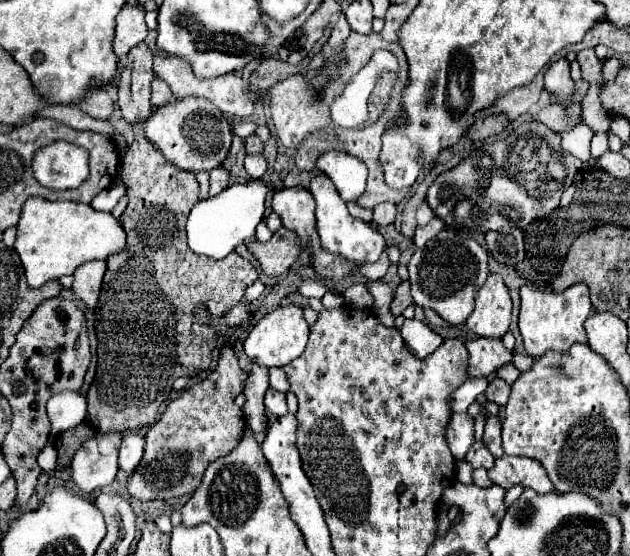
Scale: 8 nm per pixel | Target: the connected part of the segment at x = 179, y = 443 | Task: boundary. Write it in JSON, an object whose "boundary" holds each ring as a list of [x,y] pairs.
{"boundary":[[[228,338],[222,346],[222,356],[206,380],[188,388],[172,400],[156,424],[146,434],[144,458],[136,474],[128,476],[126,490],[138,500],[170,500],[192,494],[202,482],[204,470],[216,460],[230,454],[244,434],[244,414],[234,404],[236,394],[244,390],[248,374],[240,368],[234,348]]]}

